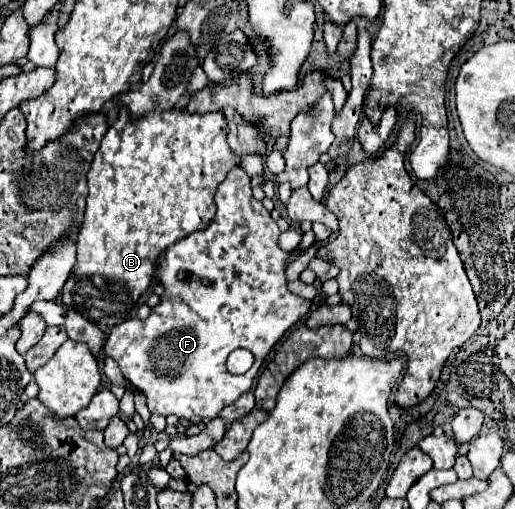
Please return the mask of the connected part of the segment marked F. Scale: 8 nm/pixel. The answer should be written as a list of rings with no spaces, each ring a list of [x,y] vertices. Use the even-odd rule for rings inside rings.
[[[234,167],[218,185],[216,207],[216,215],[208,229],[186,235],[158,257],[154,279],[160,279],[164,287],[160,303],[152,307],[146,319],[128,319],[116,325],[104,345],[104,353],[114,357],[122,375],[146,395],[150,411],[164,417],[218,417],[226,405],[252,389],[252,381],[274,343],[302,319],[312,305],[308,299],[288,291],[286,261],[290,253],[278,247],[278,225],[266,207],[254,199],[250,177],[240,167]],[[238,347],[254,355],[254,367],[244,375],[232,375],[226,369],[226,357]]]

